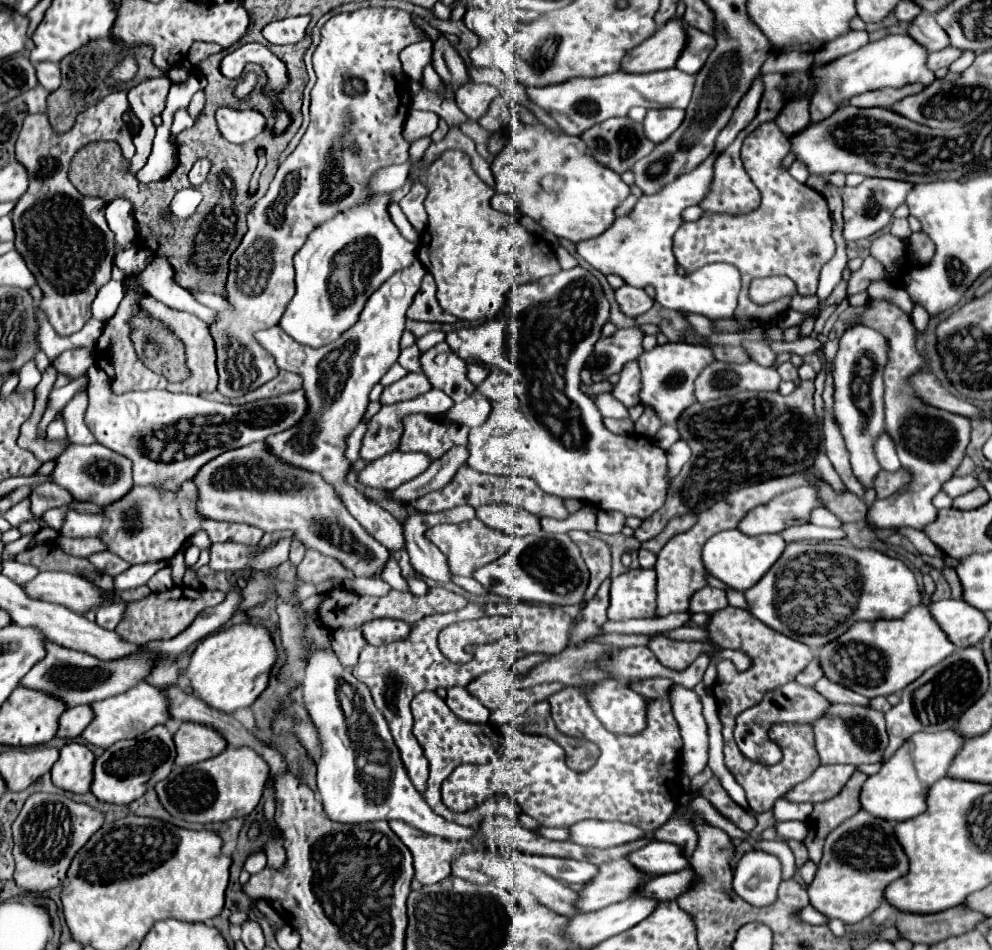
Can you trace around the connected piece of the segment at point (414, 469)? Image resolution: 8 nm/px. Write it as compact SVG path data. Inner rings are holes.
M392 452L368 464L362 472L358 472L358 478L368 486L394 490L400 484L422 474L430 464L432 460L424 452Z

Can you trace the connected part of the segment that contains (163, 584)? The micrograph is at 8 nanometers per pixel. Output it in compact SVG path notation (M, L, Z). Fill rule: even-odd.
M166 566L154 574L147 586L152 592L163 592L174 587L171 579L171 566Z

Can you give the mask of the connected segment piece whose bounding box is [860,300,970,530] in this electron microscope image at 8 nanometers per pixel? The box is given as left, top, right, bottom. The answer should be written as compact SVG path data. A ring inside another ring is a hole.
M870 300L870 310L864 314L860 322L872 324L872 328L888 336L890 352L888 352L888 368L884 372L886 432L896 442L902 466L912 470L914 476L908 488L902 488L900 492L884 500L876 500L866 514L866 522L874 524L874 528L898 530L910 526L916 530L924 530L924 526L936 520L936 508L932 506L932 498L940 492L940 484L954 474L960 460L964 458L964 450L970 442L970 420L964 416L940 412L938 408L928 408L926 404L920 404L912 394L912 390L908 388L906 384L908 376L916 374L922 368L924 358L914 348L916 328L906 312L902 312L896 304L884 300Z

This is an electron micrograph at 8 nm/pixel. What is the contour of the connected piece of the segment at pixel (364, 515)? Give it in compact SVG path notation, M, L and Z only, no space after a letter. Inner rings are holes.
M419 260L412 266L396 272L390 276L368 300L364 306L364 312L360 314L360 320L340 336L340 340L322 346L322 348L310 348L302 346L296 340L292 340L288 334L282 332L280 326L258 330L254 338L276 358L276 364L280 370L292 370L304 378L304 392L308 410L304 418L278 434L272 434L266 438L266 446L278 460L320 474L332 488L338 492L342 504L346 510L372 534L376 540L380 540L390 552L404 546L404 534L400 522L384 510L378 502L364 496L360 490L348 484L346 476L350 470L350 460L346 458L346 438L350 430L354 430L362 416L366 414L366 408L370 404L368 394L374 388L374 384L380 382L380 378L388 372L392 364L396 364L400 356L400 336L404 332L406 322L406 310L412 304L414 294L420 290L420 282L426 274L426 268Z

